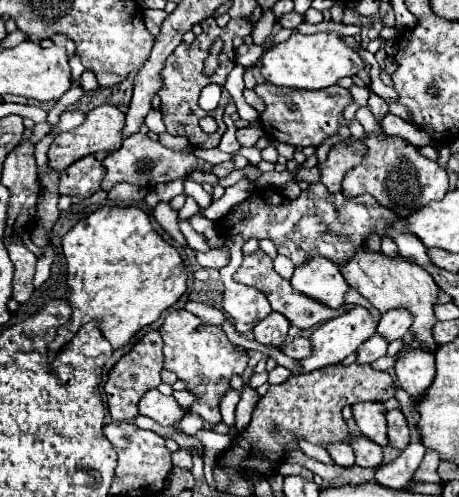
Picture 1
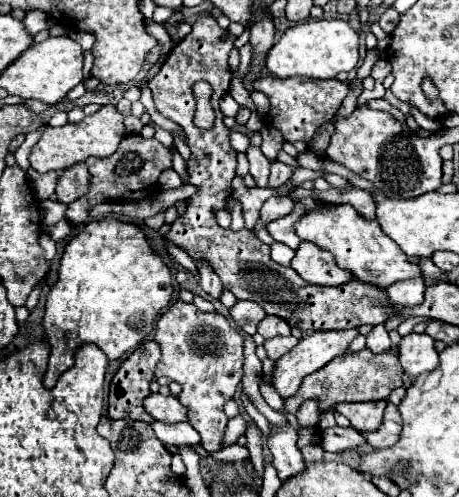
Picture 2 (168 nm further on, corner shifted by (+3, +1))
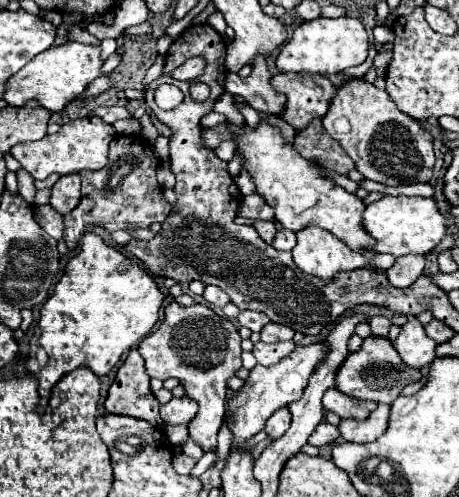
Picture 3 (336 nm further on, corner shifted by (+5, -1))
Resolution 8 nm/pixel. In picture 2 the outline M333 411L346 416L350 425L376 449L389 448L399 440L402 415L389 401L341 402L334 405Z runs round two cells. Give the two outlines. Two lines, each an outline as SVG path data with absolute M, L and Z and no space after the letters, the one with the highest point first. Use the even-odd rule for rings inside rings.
M387 401L341 402L334 405L333 411L346 416L350 420L350 425L362 433L372 431L382 425L386 405Z
M387 401L382 425L372 431L362 432L362 437L376 449L389 448L399 440L399 432L402 429L401 421L402 415L400 415L398 408Z

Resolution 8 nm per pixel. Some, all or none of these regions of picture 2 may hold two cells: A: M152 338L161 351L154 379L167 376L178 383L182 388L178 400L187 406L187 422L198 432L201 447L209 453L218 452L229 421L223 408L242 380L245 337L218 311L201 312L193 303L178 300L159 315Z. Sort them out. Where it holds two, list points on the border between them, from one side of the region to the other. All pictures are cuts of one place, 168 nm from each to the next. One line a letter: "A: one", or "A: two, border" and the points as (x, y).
A: one

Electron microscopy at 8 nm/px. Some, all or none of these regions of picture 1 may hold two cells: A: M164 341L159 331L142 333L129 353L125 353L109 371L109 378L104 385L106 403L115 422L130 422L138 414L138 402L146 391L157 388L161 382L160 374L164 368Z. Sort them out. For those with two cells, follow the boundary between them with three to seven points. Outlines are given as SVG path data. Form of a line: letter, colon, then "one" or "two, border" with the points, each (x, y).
A: one

